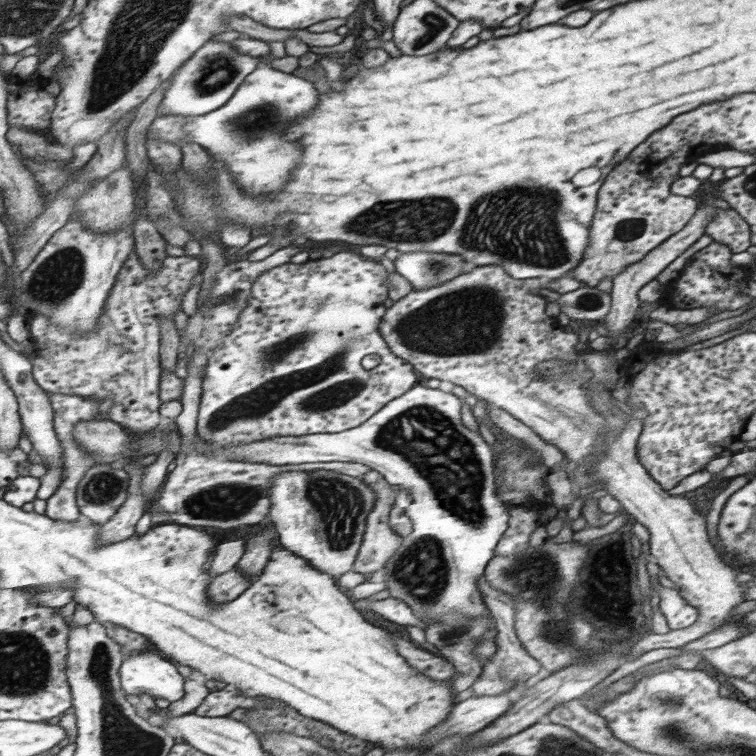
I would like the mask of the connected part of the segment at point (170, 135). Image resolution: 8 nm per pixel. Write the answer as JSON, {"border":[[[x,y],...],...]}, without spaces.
{"border":[[[261,64],[239,88],[235,100],[219,108],[217,112],[209,112],[207,116],[197,116],[195,120],[177,118],[177,116],[158,116],[151,124],[148,137],[167,138],[171,142],[179,142],[189,134],[189,140],[205,146],[209,152],[229,162],[229,170],[235,174],[239,184],[251,194],[259,192],[275,192],[289,178],[289,170],[295,168],[299,158],[299,150],[295,144],[283,142],[279,138],[279,130],[293,120],[293,116],[307,112],[317,102],[317,94],[313,86],[293,74],[285,74],[273,70],[269,64]]]}

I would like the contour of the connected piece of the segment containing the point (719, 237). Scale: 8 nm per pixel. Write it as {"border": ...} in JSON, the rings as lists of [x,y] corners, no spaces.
{"border":[[[717,208],[704,227],[712,242],[725,244],[731,252],[743,252],[750,245],[747,221],[731,208]]]}

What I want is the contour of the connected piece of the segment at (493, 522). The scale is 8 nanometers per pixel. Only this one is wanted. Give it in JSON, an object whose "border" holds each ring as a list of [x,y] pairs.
{"border":[[[414,385],[409,391],[405,391],[399,398],[391,400],[382,410],[376,412],[365,423],[359,424],[356,428],[351,428],[343,432],[335,433],[315,433],[301,436],[275,436],[275,438],[255,441],[247,443],[241,447],[229,447],[229,449],[209,449],[209,445],[205,441],[201,441],[198,437],[197,452],[207,456],[210,460],[227,460],[241,462],[265,462],[271,466],[283,466],[283,464],[305,464],[309,462],[354,462],[369,466],[370,470],[382,473],[382,477],[387,480],[387,484],[398,489],[398,495],[395,499],[396,506],[403,506],[403,512],[411,521],[411,533],[403,537],[402,546],[391,555],[389,561],[383,570],[380,570],[379,579],[385,582],[385,588],[389,592],[389,597],[397,598],[401,602],[405,602],[411,609],[416,619],[439,618],[443,614],[449,612],[459,612],[465,618],[491,618],[487,607],[483,604],[482,592],[478,589],[478,583],[485,574],[486,565],[494,559],[494,548],[498,544],[498,540],[505,534],[507,524],[510,522],[510,513],[501,506],[501,502],[495,498],[495,487],[493,486],[493,452],[489,450],[489,446],[483,442],[483,438],[478,433],[471,433],[467,428],[463,428],[463,424],[459,422],[459,412],[461,412],[461,402],[457,396],[441,392],[441,390],[429,390],[429,387]]]}

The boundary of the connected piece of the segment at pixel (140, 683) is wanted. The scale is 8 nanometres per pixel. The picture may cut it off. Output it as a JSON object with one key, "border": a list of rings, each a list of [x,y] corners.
{"border":[[[155,650],[124,658],[120,679],[126,694],[149,694],[171,703],[186,694],[186,679],[177,670],[177,663]]]}

